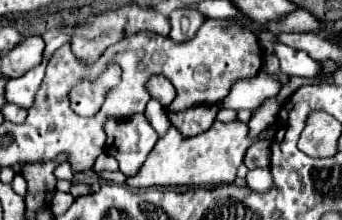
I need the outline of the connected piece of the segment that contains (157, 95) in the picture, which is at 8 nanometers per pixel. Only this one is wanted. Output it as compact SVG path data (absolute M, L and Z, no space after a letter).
M154 75L146 87L148 87L148 93L152 95L152 99L158 99L164 107L168 107L172 103L172 99L176 99L176 89L164 75Z

